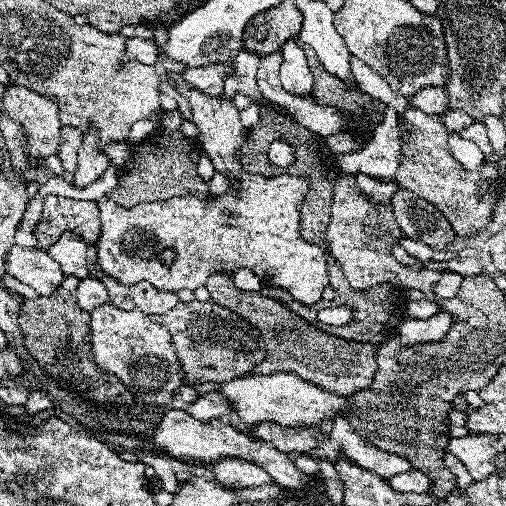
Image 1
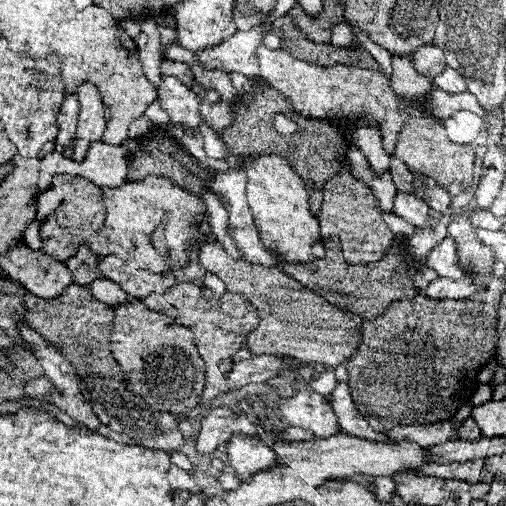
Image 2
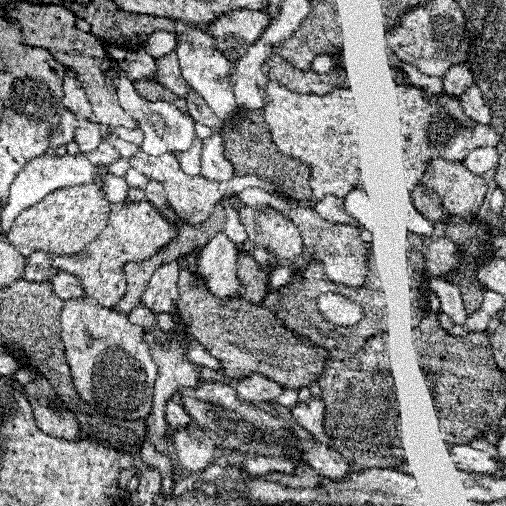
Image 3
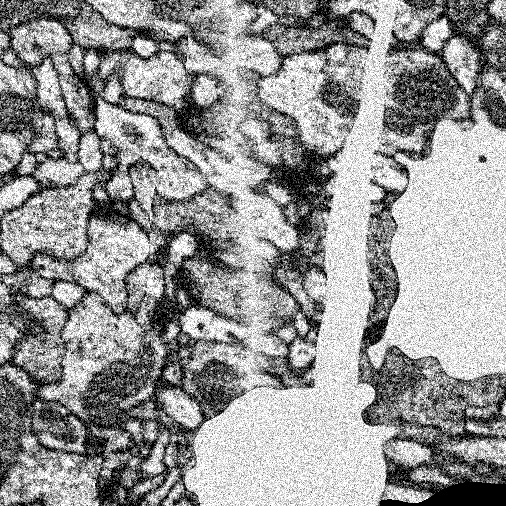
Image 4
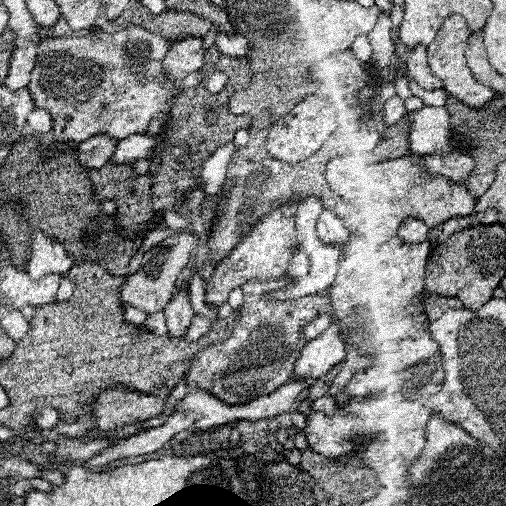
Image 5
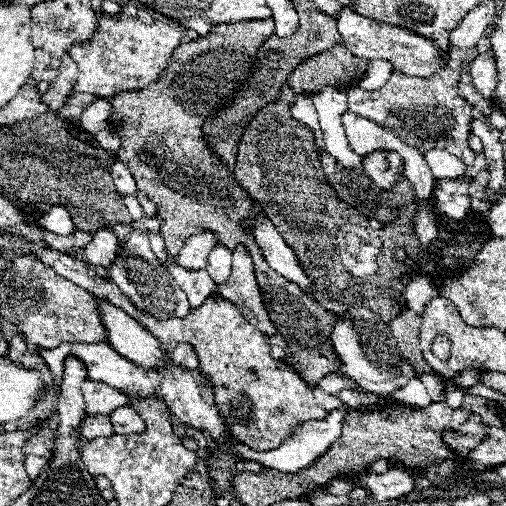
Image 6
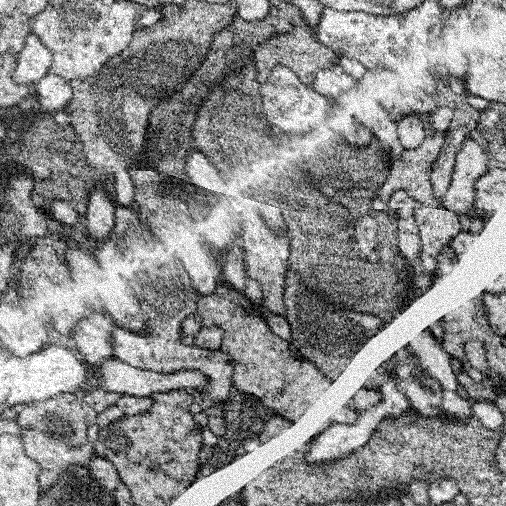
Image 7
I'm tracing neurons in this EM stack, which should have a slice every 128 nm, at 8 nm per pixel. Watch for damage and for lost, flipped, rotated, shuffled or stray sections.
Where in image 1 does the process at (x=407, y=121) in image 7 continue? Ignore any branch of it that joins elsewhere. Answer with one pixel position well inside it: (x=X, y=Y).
(x=469, y=155)

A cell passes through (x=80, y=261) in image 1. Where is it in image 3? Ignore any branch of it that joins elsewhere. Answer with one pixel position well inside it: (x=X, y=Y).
(x=37, y=269)

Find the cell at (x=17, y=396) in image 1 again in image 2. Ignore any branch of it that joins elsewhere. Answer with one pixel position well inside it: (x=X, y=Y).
(x=41, y=387)

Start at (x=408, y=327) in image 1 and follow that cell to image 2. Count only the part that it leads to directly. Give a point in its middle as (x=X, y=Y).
(x=443, y=288)

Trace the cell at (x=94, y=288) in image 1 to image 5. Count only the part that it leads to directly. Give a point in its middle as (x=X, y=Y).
(x=412, y=231)

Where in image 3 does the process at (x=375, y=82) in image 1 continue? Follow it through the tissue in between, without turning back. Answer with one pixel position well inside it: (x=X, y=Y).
(x=321, y=64)

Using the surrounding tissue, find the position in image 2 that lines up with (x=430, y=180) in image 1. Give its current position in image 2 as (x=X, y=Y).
(x=427, y=148)

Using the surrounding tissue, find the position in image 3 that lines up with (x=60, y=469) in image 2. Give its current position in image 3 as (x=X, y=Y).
(x=24, y=465)

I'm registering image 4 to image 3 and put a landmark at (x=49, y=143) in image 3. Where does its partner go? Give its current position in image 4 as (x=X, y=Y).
(x=28, y=159)

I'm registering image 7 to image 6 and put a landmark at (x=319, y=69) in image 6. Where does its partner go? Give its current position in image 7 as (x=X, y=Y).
(x=287, y=60)

